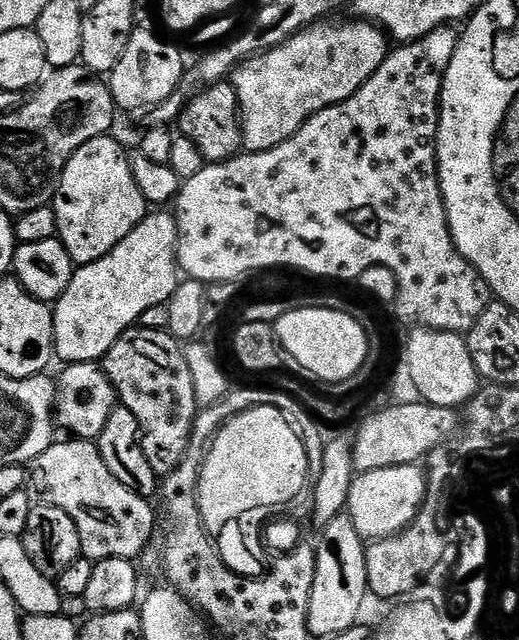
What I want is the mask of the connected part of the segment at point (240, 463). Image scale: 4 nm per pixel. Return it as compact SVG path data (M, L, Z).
M264 402L233 417L213 438L208 455L201 466L197 485L197 507L205 528L217 530L233 516L255 506L264 505L275 510L277 506L289 503L302 492L308 478L310 481L309 466L311 467L311 459L300 435L294 432L292 423L286 421L275 407Z

